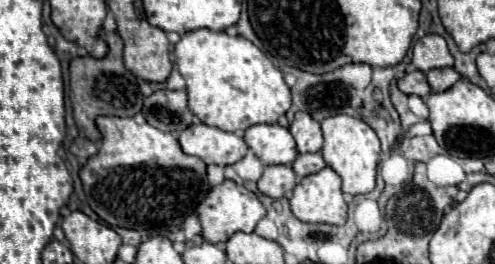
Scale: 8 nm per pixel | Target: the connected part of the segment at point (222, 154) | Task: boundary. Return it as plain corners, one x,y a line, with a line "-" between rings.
204,123
184,129
180,135
180,145
184,153
196,155
208,165
214,163
220,167
234,165
248,153
248,145
244,139

